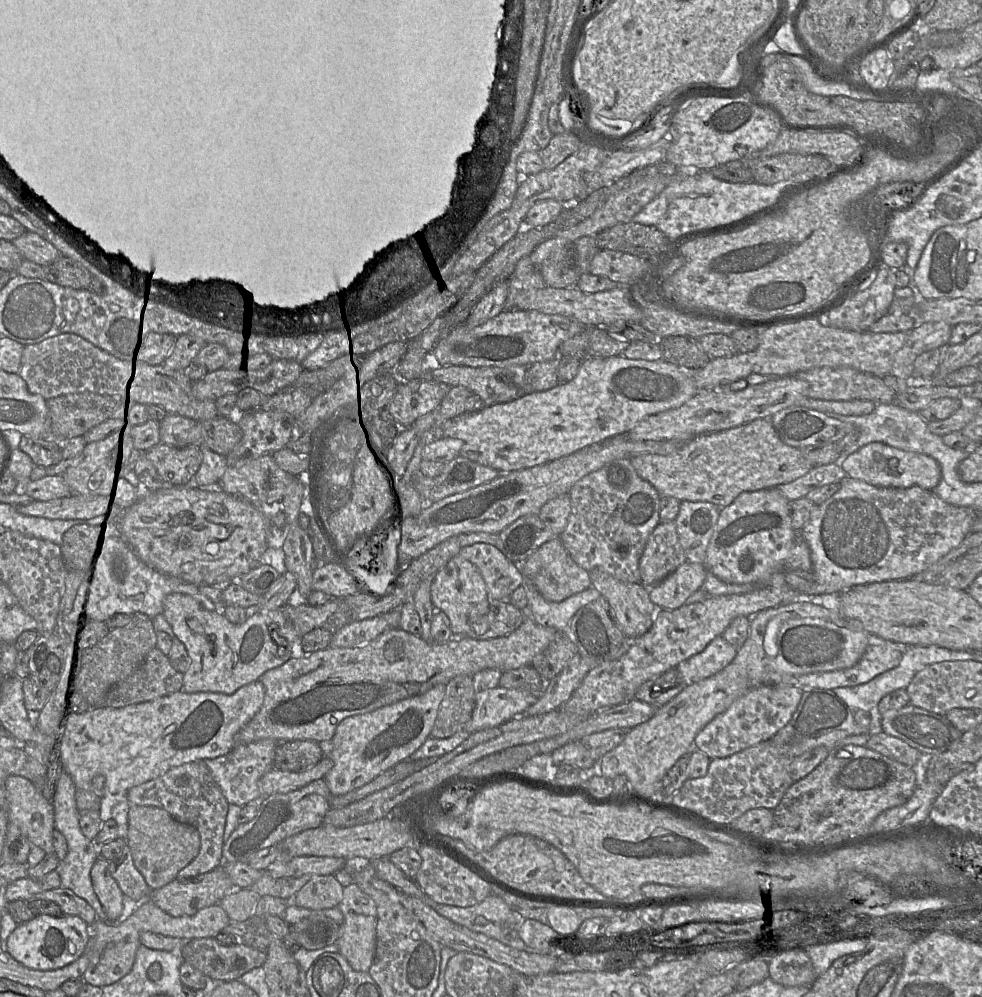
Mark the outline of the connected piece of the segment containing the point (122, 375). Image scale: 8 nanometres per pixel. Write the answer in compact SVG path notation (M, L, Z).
M62 333L49 337L37 344L25 345L18 374L26 382L31 393L39 394L46 400L74 393L95 393L108 396L119 395L136 381L134 362L117 358L73 333Z

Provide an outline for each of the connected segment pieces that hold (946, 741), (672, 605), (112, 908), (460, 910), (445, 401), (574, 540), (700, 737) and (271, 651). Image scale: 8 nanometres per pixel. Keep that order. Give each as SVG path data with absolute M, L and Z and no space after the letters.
M910 703L902 708L883 713L880 717L880 729L927 755L938 755L946 752L959 741L962 735L944 715L924 710Z
M685 561L659 583L649 586L651 601L662 609L673 610L702 588L708 570L703 563Z
M99 856L91 869L91 880L107 921L116 923L123 912L124 894L110 873L109 866L110 862Z
M490 894L480 903L469 907L439 904L430 897L425 900L427 905L452 922L501 942L515 927L519 934L525 920L498 895Z
M462 386L450 387L436 409L438 423L447 422L457 416L482 407L482 401L475 393Z
M625 458L613 461L607 464L606 466L602 467L601 469L583 477L581 480L579 480L573 485L573 487L570 490L569 497L570 497L571 511L568 518L568 524L565 530L559 536L559 539L562 541L562 544L564 545L564 547L566 548L572 559L587 572L590 572L590 570L594 568L599 568L613 575L615 578L617 578L620 581L627 583L641 582L640 570L639 570L640 558L643 554L643 551L645 549L650 534L652 533L654 528L660 523L659 512L660 512L661 495L655 489L655 487L652 484L650 484L648 481L642 479L637 474L637 472L635 471L634 467L631 464L630 458Z
M762 684L750 688L698 732L693 749L703 752L710 759L724 758L770 740L790 721L802 694L800 688L792 685Z
M172 593L164 599L163 616L173 628L175 637L185 645L192 661L183 678L182 691L186 693L231 695L291 659L294 643L301 641L282 609L254 613L248 610L244 623L232 624L223 613L204 609L192 596Z

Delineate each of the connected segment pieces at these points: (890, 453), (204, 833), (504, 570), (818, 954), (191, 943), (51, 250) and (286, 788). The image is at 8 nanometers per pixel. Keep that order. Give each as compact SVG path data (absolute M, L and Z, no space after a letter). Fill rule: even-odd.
M881 442L868 443L845 459L841 466L847 476L879 487L909 488L918 486L933 490L941 480L938 462L925 454L900 450Z
M204 761L172 768L159 778L133 787L127 793L131 806L150 806L167 811L177 821L197 829L201 847L197 857L182 869L176 879L194 878L211 872L223 863L223 845L229 803Z
M475 543L460 549L458 555L472 563L480 572L489 602L507 602L513 592L523 585L520 567L508 560L494 545Z
M867 937L837 942L816 944L804 950L811 959L816 977L823 975L838 958L862 951L867 945Z
M215 938L189 940L181 949L183 960L214 981L239 980L245 973L263 967L266 952L245 944L221 945Z
M25 232L12 243L23 260L29 260L41 266L49 266L61 257L55 246L33 232Z
M325 755L316 765L300 772L272 768L259 780L259 789L263 797L295 791L315 780L323 779L333 765L333 760Z

